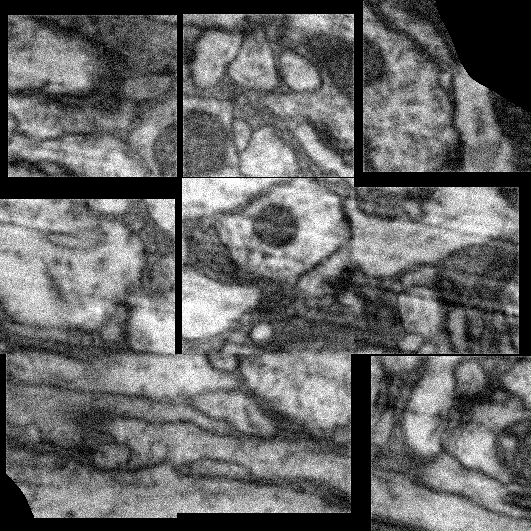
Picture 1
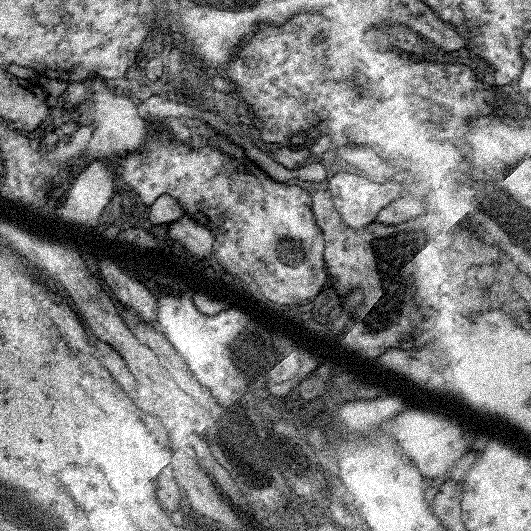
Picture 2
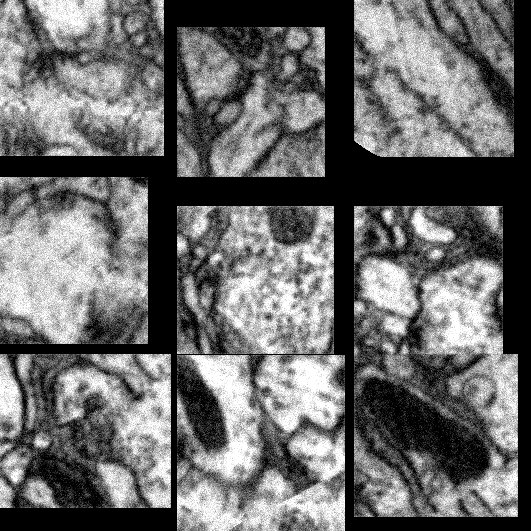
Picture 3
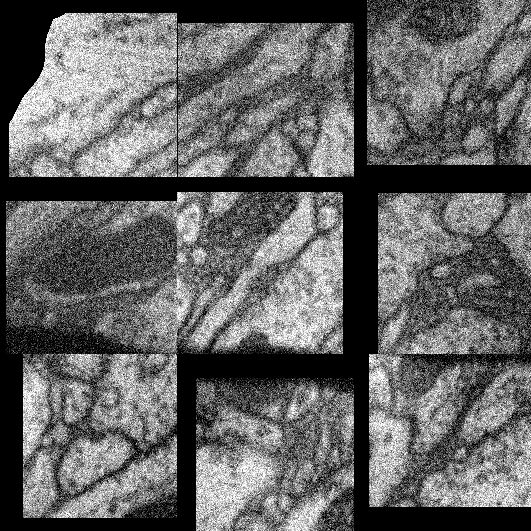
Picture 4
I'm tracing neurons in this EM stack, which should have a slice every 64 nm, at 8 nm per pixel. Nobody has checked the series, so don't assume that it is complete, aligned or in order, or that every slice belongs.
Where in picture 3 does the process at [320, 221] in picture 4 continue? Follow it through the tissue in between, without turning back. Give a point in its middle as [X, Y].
[295, 39]

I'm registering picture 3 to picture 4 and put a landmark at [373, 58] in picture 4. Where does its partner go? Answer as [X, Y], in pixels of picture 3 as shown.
[264, 161]

